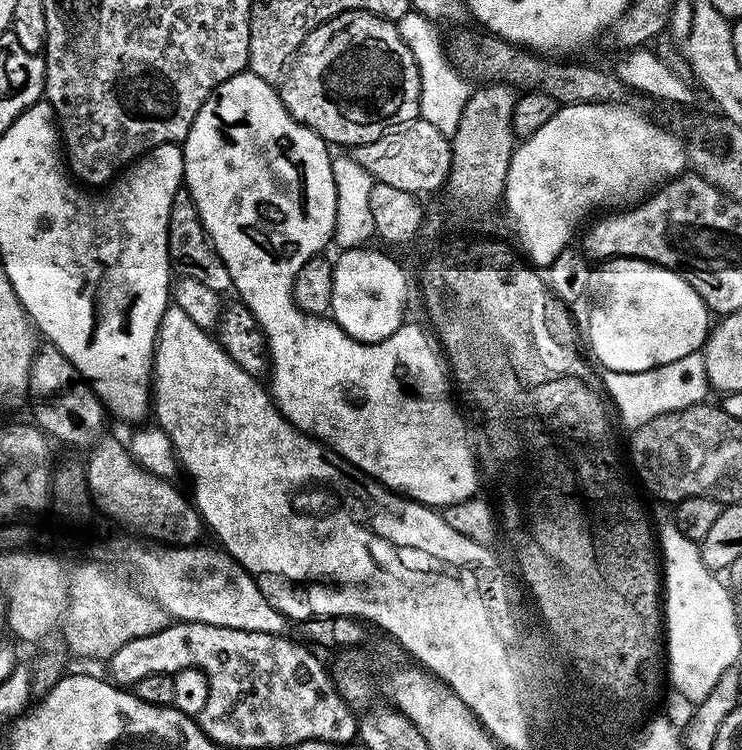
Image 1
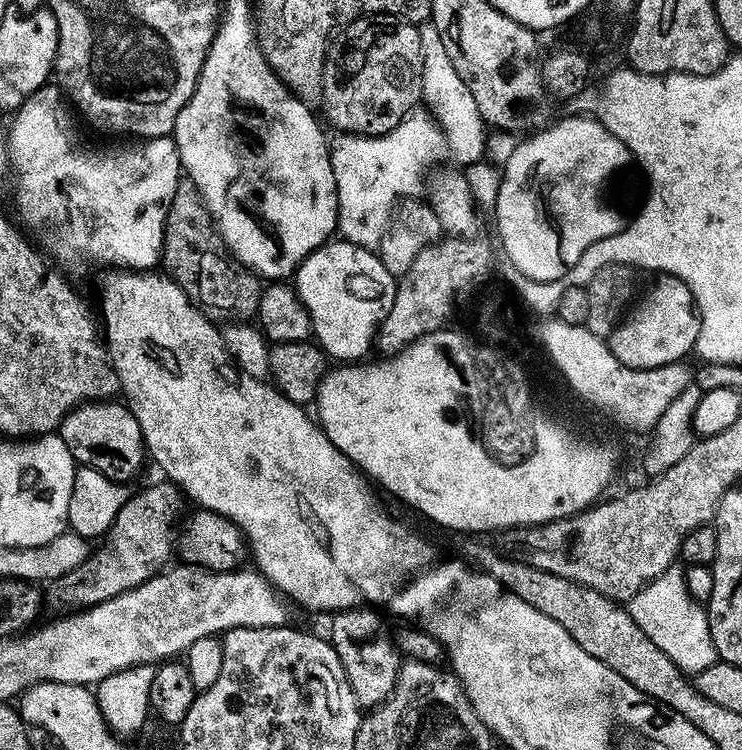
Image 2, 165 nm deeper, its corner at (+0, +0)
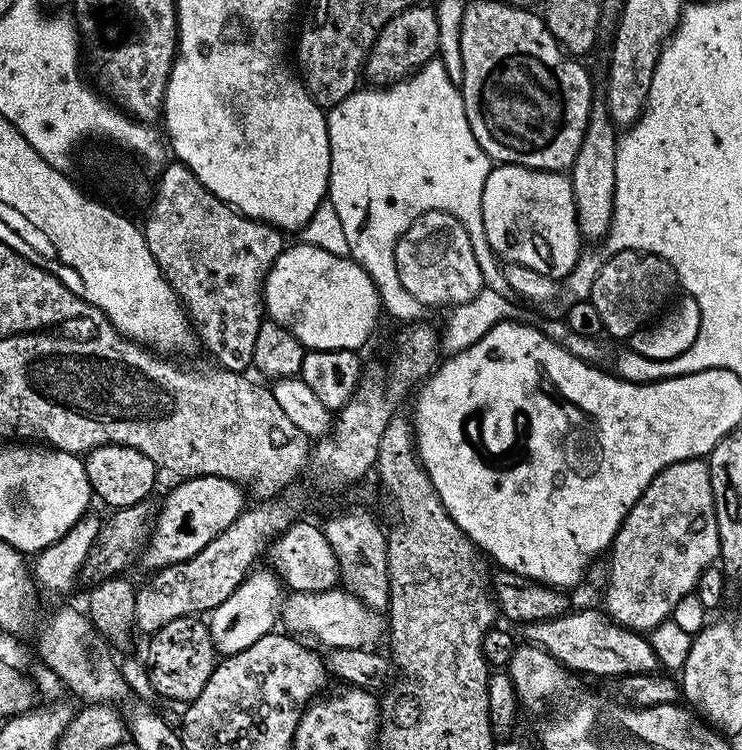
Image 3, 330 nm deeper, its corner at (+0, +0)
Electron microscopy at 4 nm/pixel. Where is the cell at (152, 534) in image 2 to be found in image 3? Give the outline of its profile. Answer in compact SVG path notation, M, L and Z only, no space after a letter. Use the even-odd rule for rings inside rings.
M190 476L176 482L168 497L160 504L160 513L155 513L154 523L142 561L148 570L165 568L178 562L186 562L205 548L222 530L226 530L240 517L246 507L246 492L241 485L221 476Z

